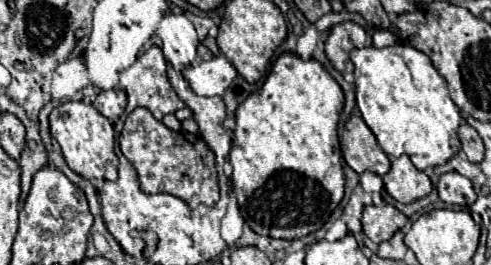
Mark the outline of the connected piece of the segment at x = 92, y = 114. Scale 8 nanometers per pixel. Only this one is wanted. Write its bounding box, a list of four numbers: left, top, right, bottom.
[50,101,118,181]

